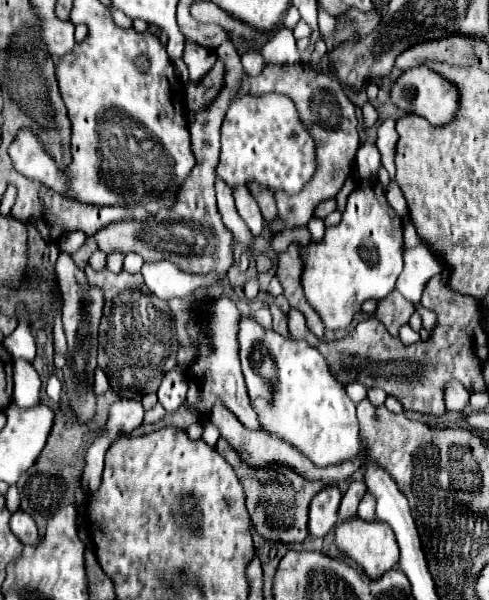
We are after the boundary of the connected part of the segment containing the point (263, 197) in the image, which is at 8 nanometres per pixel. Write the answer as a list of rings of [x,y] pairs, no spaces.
[[[249,186],[249,190],[251,190],[251,194],[255,196],[255,200],[257,200],[261,212],[263,212],[265,222],[267,222],[267,224],[277,222],[279,214],[277,214],[277,206],[275,206],[273,194],[269,194],[269,190],[257,190],[257,186]]]

